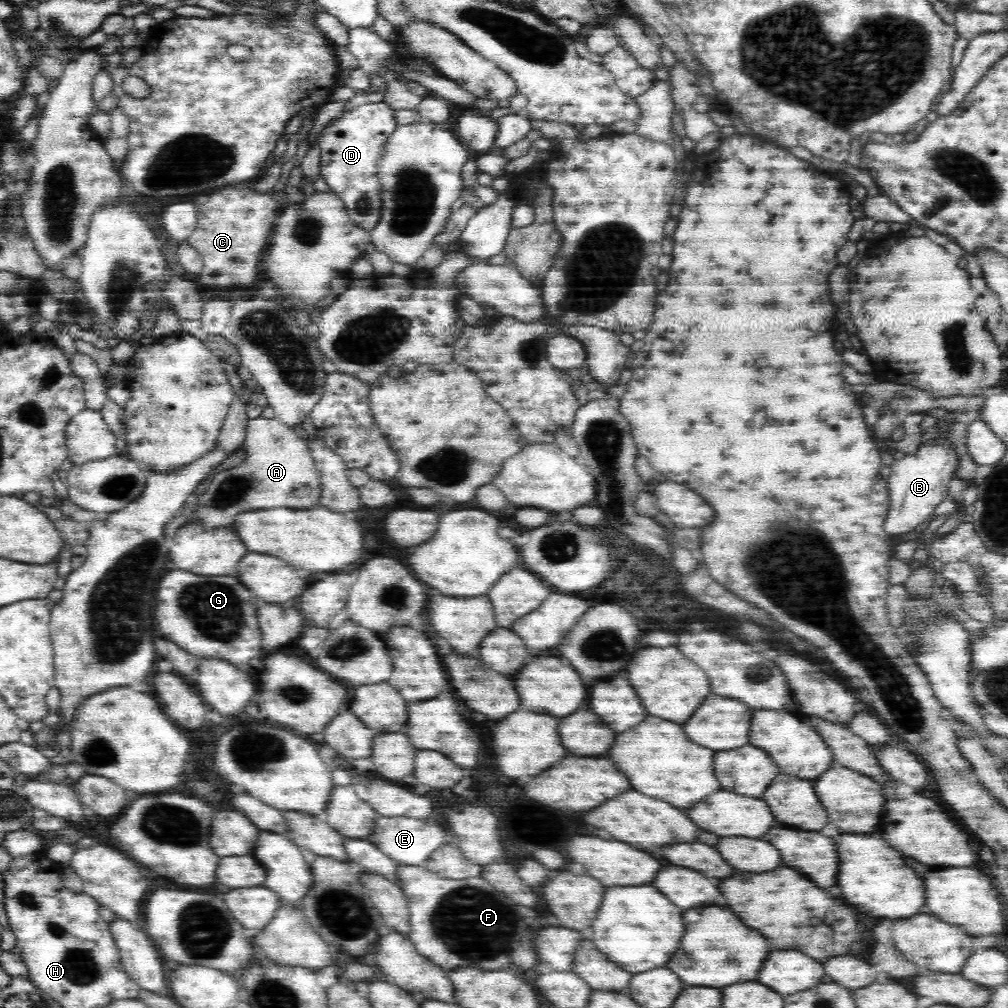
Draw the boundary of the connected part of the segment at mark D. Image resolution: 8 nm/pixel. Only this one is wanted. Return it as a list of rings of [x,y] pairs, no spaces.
[[[384,101],[367,102],[356,105],[339,119],[331,121],[317,138],[320,146],[320,175],[338,198],[342,199],[349,217],[364,230],[371,231],[382,214],[382,187],[378,182],[375,167],[378,166],[386,142],[396,126],[396,111],[390,105]]]

